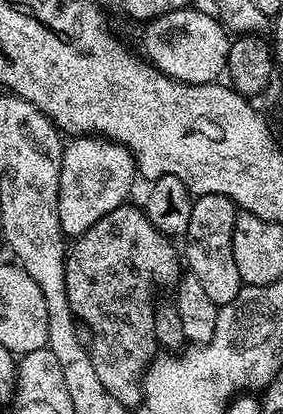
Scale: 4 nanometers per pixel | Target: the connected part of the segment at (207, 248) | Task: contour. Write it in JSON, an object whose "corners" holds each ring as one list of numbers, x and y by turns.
{"corners":[[203,195,197,197,191,211,191,223,187,223,187,231,183,238,183,261,188,272,199,279,203,291,217,306,231,303,235,295,243,287,239,267,235,267,235,251,233,250,233,232,235,219,239,212,233,200,224,195]]}

